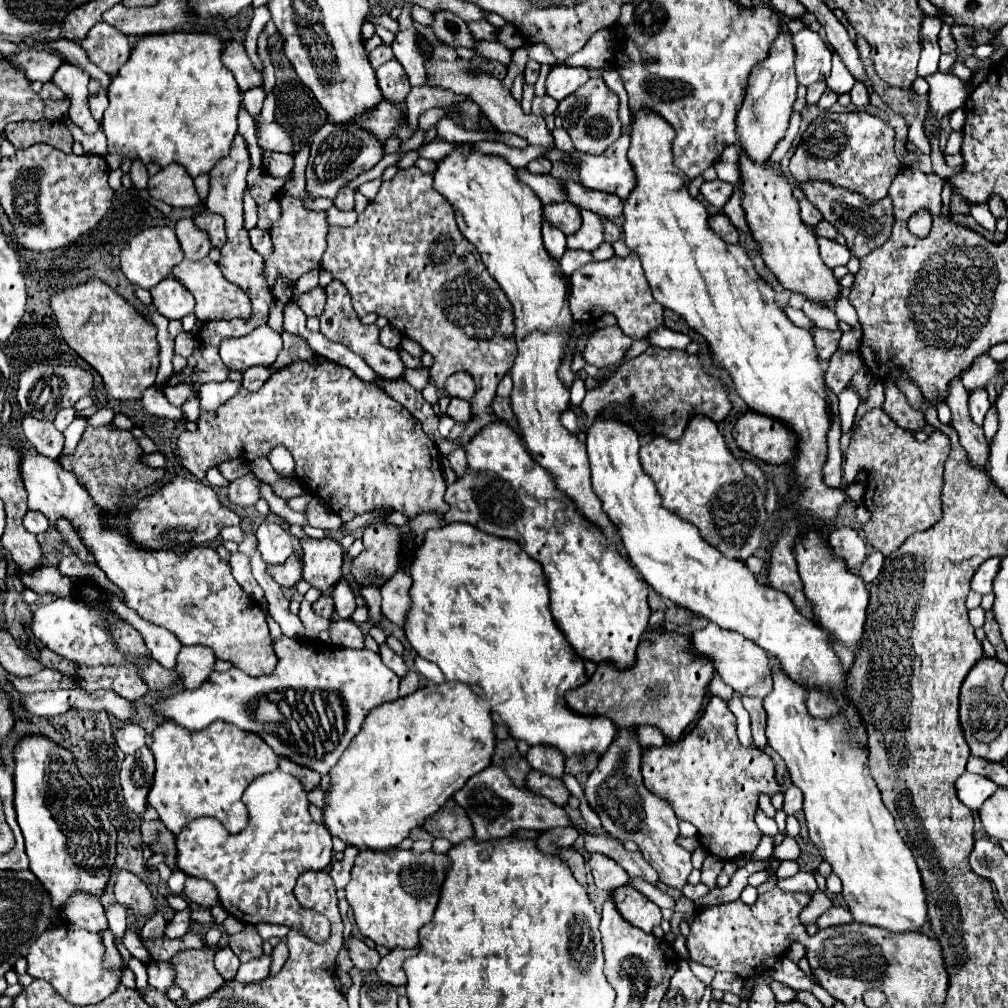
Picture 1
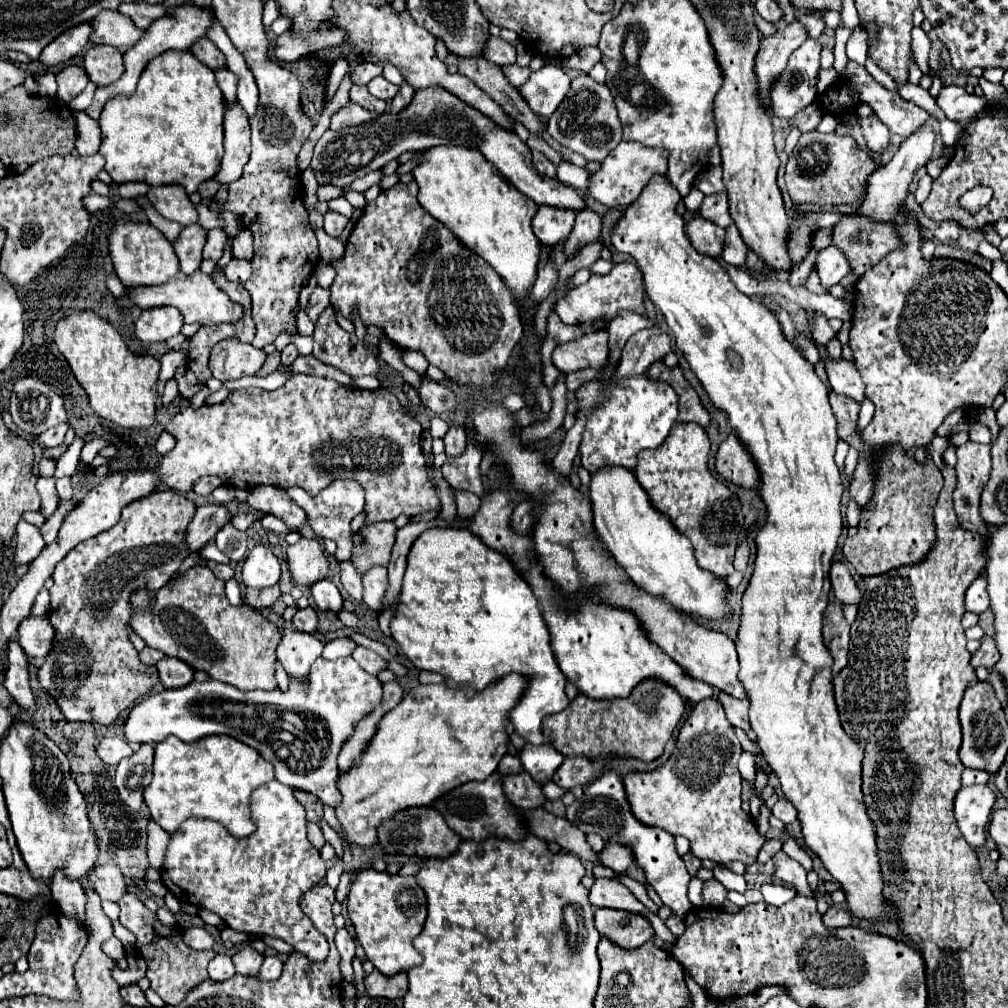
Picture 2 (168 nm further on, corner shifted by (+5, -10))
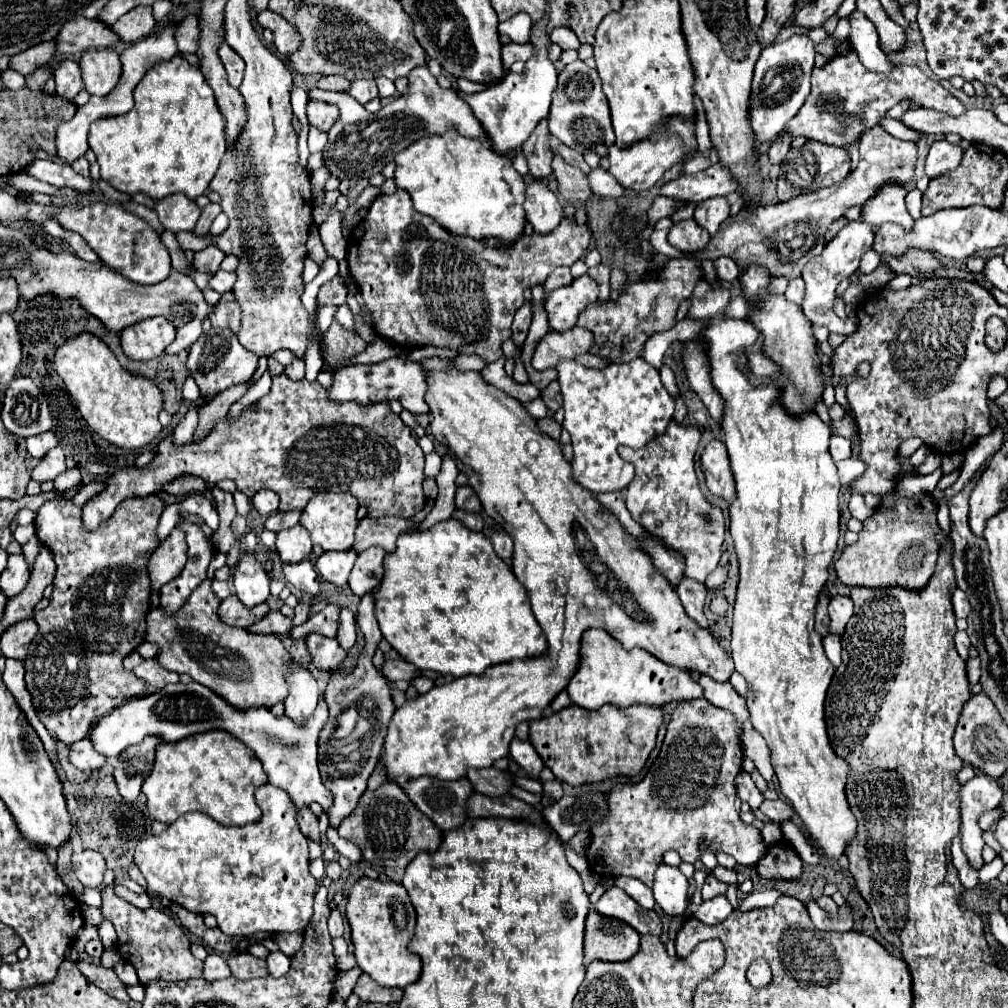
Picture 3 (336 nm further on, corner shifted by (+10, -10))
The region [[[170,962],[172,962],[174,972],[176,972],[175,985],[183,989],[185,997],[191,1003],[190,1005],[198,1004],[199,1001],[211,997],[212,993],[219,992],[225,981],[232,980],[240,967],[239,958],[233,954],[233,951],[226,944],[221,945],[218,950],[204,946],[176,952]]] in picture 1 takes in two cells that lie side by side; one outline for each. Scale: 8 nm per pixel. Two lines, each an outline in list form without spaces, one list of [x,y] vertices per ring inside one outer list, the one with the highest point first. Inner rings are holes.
[[[223,944],[214,952],[214,966],[225,980],[232,980],[240,967],[240,961],[233,954],[233,951],[226,944]]]
[[[209,946],[176,952],[170,962],[174,966],[175,985],[183,989],[190,1005],[198,1004],[223,988],[225,978],[214,966],[215,950]]]

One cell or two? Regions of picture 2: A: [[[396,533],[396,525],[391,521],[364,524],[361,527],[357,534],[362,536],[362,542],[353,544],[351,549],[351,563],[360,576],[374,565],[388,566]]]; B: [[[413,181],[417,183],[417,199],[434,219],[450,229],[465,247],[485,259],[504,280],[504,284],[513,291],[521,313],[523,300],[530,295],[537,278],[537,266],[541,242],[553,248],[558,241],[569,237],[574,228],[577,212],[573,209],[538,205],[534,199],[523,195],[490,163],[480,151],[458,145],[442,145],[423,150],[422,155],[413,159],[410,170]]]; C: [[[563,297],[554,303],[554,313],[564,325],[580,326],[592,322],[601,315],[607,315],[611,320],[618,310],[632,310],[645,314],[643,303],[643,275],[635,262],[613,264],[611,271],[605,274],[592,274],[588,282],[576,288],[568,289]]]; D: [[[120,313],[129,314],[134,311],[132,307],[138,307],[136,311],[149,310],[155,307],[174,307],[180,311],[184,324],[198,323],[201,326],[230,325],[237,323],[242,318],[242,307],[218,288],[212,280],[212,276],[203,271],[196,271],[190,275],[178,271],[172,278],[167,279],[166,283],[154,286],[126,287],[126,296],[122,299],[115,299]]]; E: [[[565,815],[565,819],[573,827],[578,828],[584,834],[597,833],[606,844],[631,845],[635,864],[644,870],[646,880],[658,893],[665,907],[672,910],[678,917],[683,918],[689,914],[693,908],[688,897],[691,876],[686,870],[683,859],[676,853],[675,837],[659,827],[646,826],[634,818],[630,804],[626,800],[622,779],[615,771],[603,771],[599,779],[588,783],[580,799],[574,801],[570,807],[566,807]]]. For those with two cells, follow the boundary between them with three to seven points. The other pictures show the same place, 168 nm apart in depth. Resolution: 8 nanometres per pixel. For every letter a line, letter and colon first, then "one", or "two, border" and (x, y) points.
A: one
B: two, border (539, 205), (531, 219), (531, 229), (541, 241)
C: one
D: one
E: one

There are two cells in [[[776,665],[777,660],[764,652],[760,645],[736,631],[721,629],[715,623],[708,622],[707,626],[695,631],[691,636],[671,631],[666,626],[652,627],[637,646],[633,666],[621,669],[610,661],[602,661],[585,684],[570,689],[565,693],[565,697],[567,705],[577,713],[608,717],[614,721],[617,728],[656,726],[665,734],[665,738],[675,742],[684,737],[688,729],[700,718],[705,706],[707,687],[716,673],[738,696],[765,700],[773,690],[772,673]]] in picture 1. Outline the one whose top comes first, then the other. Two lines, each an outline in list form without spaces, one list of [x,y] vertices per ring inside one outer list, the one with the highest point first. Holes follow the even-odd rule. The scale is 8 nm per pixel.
[[[710,622],[703,629],[695,631],[690,637],[694,650],[714,661],[716,673],[738,696],[757,697],[765,700],[773,690],[772,673],[774,666],[777,665],[777,660],[769,656],[760,645],[756,645],[748,637],[744,637],[736,631],[721,629],[715,623]]]
[[[652,627],[646,632],[637,646],[633,666],[625,669],[616,667],[610,661],[598,664],[595,673],[588,677],[585,684],[565,693],[567,705],[585,716],[604,716],[612,719],[617,728],[651,725],[659,727],[665,738],[675,742],[684,737],[688,729],[700,718],[705,706],[705,695],[709,683],[716,675],[715,663],[709,657],[694,650],[689,635],[671,631],[664,627]]]

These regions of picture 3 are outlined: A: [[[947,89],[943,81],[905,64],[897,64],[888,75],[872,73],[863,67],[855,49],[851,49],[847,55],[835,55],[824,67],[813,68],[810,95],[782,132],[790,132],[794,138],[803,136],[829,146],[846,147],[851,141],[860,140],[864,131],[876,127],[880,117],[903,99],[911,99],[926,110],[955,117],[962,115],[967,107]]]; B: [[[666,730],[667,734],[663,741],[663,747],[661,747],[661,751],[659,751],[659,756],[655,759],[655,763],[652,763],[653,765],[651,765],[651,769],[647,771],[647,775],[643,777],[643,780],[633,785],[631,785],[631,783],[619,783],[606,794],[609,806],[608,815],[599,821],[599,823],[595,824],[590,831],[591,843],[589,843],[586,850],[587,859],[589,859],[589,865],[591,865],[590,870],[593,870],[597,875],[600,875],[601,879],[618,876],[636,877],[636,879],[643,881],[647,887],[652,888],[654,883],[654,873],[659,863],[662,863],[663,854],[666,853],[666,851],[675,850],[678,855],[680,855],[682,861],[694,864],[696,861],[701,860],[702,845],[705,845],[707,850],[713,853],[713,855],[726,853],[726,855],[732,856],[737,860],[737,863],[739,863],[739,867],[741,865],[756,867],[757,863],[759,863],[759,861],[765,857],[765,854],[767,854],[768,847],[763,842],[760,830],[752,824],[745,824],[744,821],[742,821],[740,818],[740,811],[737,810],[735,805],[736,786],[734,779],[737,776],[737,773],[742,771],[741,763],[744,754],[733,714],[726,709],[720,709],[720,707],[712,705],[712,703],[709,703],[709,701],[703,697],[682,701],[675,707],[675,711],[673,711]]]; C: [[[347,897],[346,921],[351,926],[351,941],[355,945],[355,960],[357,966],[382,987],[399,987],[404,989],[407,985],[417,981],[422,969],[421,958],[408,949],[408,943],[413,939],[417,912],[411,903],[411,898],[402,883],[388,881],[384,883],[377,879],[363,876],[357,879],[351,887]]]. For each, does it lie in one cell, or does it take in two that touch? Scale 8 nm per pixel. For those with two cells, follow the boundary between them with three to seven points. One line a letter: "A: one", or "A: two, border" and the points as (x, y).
A: one
B: one
C: one

